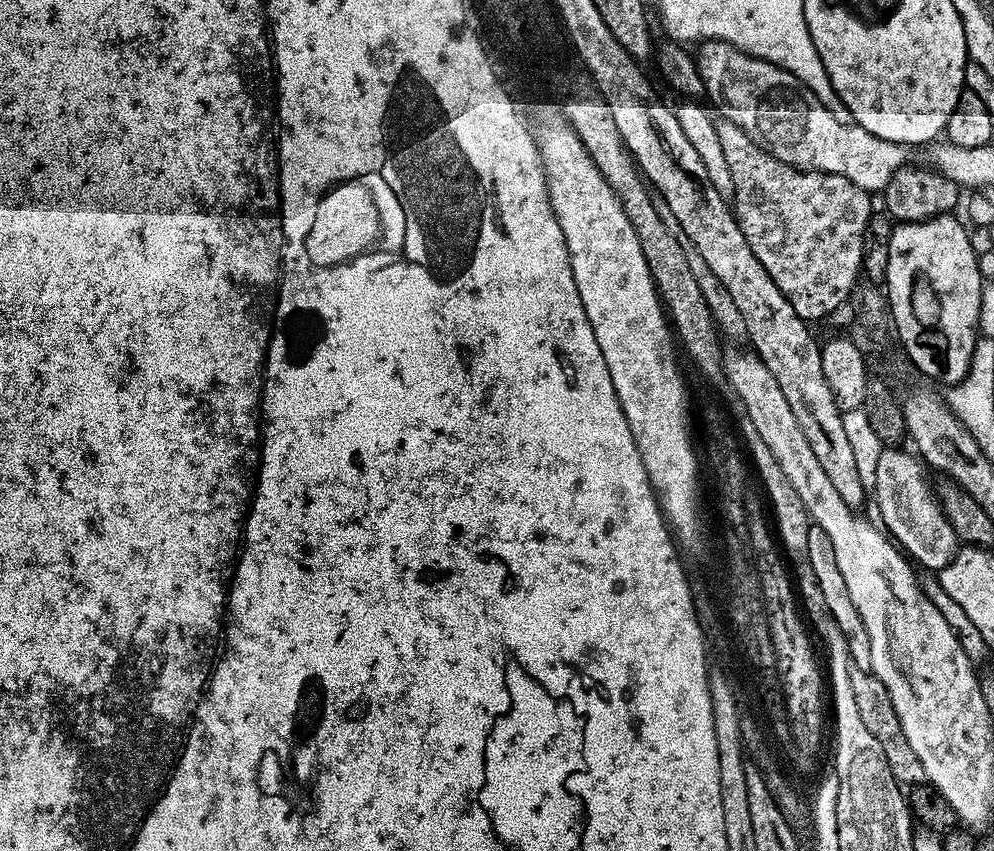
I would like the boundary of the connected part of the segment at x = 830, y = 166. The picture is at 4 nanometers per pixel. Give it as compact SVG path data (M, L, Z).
M706 40L694 52L697 70L705 83L705 97L712 99L711 107L723 119L734 122L762 150L769 152L778 162L786 162L786 166L794 166L803 172L825 172L838 174L842 178L850 178L854 186L866 190L870 194L883 193L884 187L894 178L898 169L909 163L909 145L886 142L866 130L862 130L854 122L845 122L834 118L820 99L805 86L794 74L784 68L760 60L741 48L735 48L724 40Z

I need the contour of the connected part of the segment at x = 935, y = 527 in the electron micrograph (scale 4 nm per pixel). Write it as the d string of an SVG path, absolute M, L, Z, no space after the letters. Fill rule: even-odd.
M900 446L885 447L874 465L876 508L880 511L881 520L879 523L917 565L922 564L928 568L926 570L939 570L956 556L958 539L940 508L933 485L930 482L928 485L928 480L924 477L926 468L919 455L903 450Z

